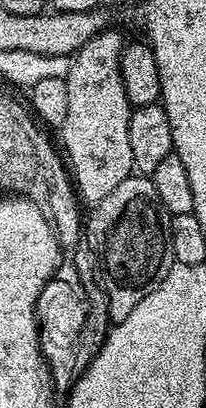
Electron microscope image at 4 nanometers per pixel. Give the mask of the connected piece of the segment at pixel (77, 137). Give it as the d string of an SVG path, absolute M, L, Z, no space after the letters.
M105 28L100 33L95 34L81 50L77 50L74 57L69 64L68 75L64 78L67 93L67 111L66 120L62 120L62 124L58 127L58 134L60 134L59 145L62 147L63 157L66 159L66 165L70 171L70 177L74 183L74 189L81 199L84 198L88 204L95 204L106 200L106 196L110 196L110 192L114 192L114 188L118 188L118 184L122 184L122 180L126 180L133 173L134 167L132 165L132 153L130 152L130 128L128 121L133 112L133 106L128 102L128 97L124 91L122 84L122 76L120 75L120 53L124 51L126 45L126 38L123 38L118 31L113 28Z

